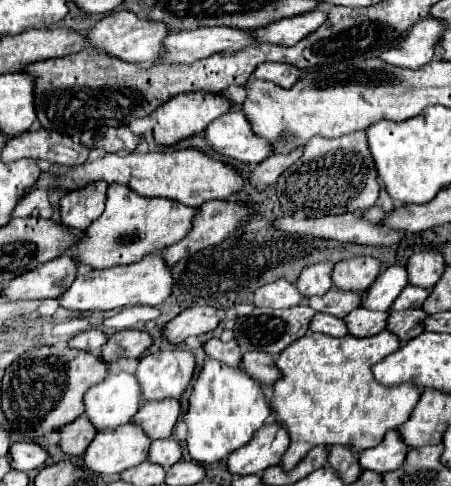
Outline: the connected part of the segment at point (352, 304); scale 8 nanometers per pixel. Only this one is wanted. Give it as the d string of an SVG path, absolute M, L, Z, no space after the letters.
M330 289L328 293L324 293L320 297L310 297L308 305L314 311L330 313L330 315L336 315L336 317L344 317L344 315L348 315L352 309L356 309L360 305L360 295L358 293L350 293L350 291Z

